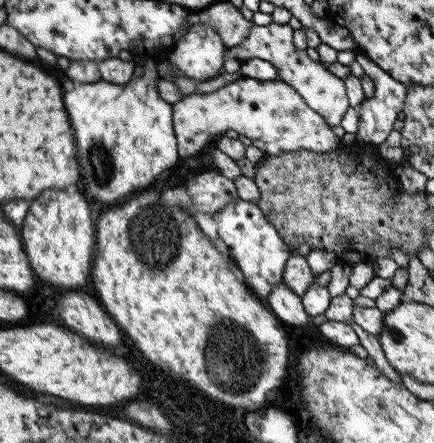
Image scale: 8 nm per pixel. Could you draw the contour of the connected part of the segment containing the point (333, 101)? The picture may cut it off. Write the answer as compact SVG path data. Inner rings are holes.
M271 23L267 26L253 25L249 36L239 46L226 47L224 58L236 58L239 62L247 59L261 59L270 62L278 72L278 79L292 86L325 122L333 128L339 126L349 106L346 84L320 61L313 61L305 49L293 45L293 28L288 24Z

